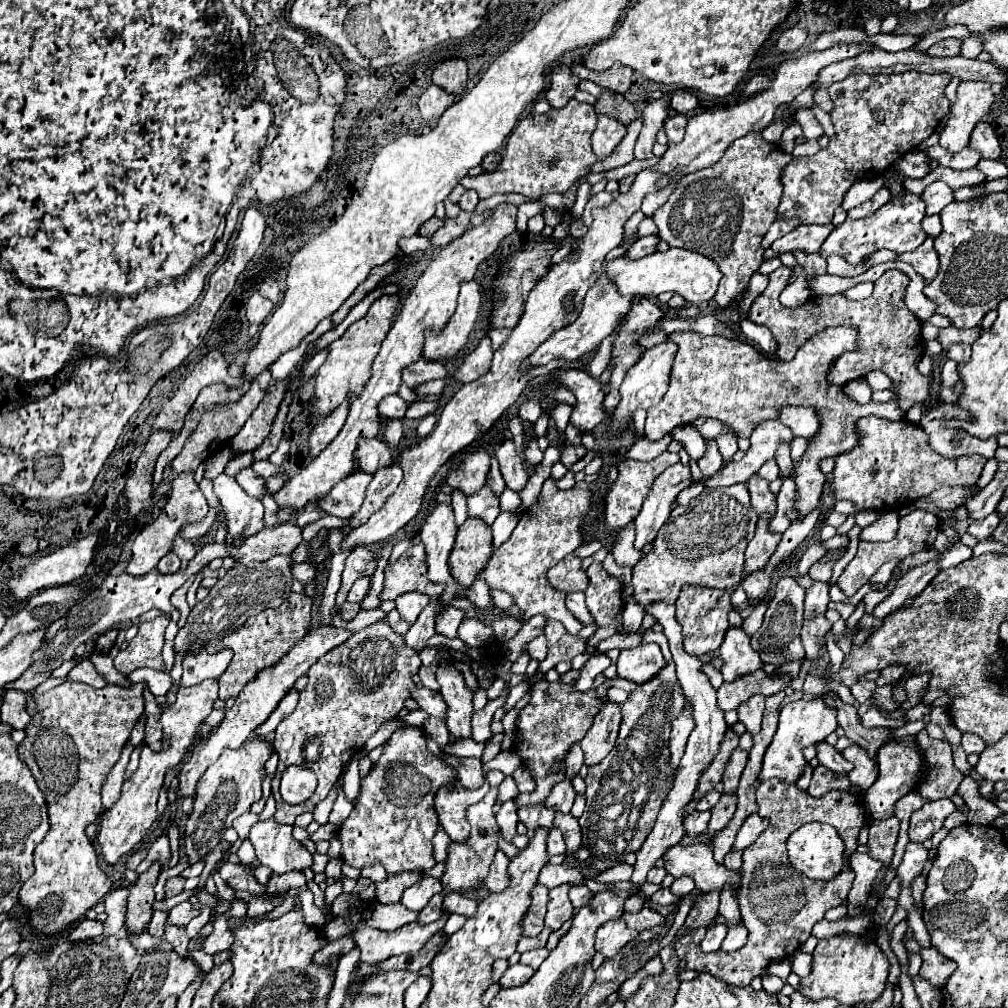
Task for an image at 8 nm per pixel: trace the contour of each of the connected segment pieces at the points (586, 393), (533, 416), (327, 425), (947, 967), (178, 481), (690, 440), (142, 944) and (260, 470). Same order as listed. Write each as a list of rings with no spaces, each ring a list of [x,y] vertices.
[[[560,370],[554,374],[554,378],[566,388],[570,388],[576,396],[576,406],[572,410],[570,424],[580,432],[594,430],[594,426],[606,418],[606,412],[602,410],[606,394],[602,384],[584,370]]]
[[[528,398],[526,402],[522,402],[522,406],[518,408],[518,416],[530,420],[532,424],[540,418],[542,414],[542,406],[540,406],[540,398]]]
[[[338,406],[338,410],[334,410],[334,414],[330,414],[330,418],[326,418],[326,422],[320,422],[318,426],[312,428],[310,438],[308,438],[308,456],[316,458],[316,454],[320,454],[336,436],[338,430],[342,430],[342,422],[346,422],[346,406]]]
[[[932,946],[920,948],[920,956],[922,956],[920,976],[926,978],[934,988],[942,988],[946,984],[946,978],[956,970],[954,962],[942,958],[942,954],[938,954],[938,950],[934,950]]]
[[[190,470],[190,472],[178,474],[172,480],[172,492],[168,494],[168,500],[166,500],[162,514],[136,536],[136,540],[132,544],[132,560],[126,566],[126,572],[134,574],[134,576],[142,576],[142,574],[148,574],[150,570],[154,570],[158,560],[164,554],[168,554],[168,550],[172,548],[172,542],[178,536],[178,532],[186,524],[194,524],[194,522],[204,520],[206,514],[208,514],[208,502],[206,502],[206,496],[202,494],[202,490],[198,488],[198,484],[194,480],[194,472]]]
[[[678,426],[672,434],[674,434],[674,440],[678,440],[678,442],[684,444],[684,448],[692,456],[692,460],[700,460],[706,454],[708,442],[698,432],[698,428],[694,428],[694,426]]]
[[[144,932],[144,934],[140,934],[140,936],[128,934],[128,938],[130,938],[130,942],[132,942],[136,948],[142,948],[142,950],[150,950],[150,948],[156,948],[156,946],[162,942],[162,940],[154,938],[154,936],[150,936],[148,932]]]
[[[258,460],[258,462],[254,462],[250,468],[252,468],[256,474],[260,474],[262,478],[270,478],[272,474],[284,474],[284,470],[278,468],[278,466],[274,466],[270,460]]]

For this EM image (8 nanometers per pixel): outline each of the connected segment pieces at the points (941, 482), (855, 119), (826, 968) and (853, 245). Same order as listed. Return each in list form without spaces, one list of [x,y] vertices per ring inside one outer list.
[[[868,416],[860,418],[856,426],[858,446],[838,454],[834,458],[832,470],[832,490],[836,498],[850,500],[856,510],[848,514],[846,522],[836,528],[836,534],[848,534],[856,524],[856,514],[862,510],[900,510],[902,506],[928,496],[930,492],[942,486],[970,486],[980,478],[986,458],[982,456],[966,456],[966,458],[942,458],[934,450],[930,450],[926,442],[926,432],[908,420],[890,422],[884,418]]]
[[[902,72],[902,74],[850,74],[848,78],[844,78],[842,82],[834,82],[828,92],[830,92],[830,98],[834,102],[834,110],[830,112],[832,116],[832,124],[834,124],[834,130],[836,130],[836,136],[830,140],[830,144],[826,148],[822,148],[818,154],[814,156],[808,156],[808,158],[796,158],[792,156],[790,164],[782,170],[782,184],[784,184],[784,192],[782,192],[782,198],[780,198],[780,204],[776,208],[776,214],[778,218],[798,218],[800,224],[830,224],[832,222],[832,216],[834,216],[834,210],[842,204],[842,198],[846,194],[846,190],[854,184],[854,182],[860,182],[860,180],[874,180],[874,178],[882,178],[886,176],[886,172],[890,170],[890,166],[894,166],[898,162],[900,156],[904,156],[906,152],[918,148],[934,130],[936,126],[940,124],[940,120],[944,118],[944,114],[948,112],[948,98],[944,96],[944,88],[950,84],[952,76],[950,74],[924,74],[924,72]]]
[[[834,936],[828,940],[820,940],[814,950],[814,972],[808,978],[802,978],[802,994],[820,1000],[820,998],[836,998],[840,1004],[860,1004],[874,1002],[887,982],[890,963],[876,944],[864,944],[860,936]]]
[[[906,192],[904,196],[892,196],[892,200],[886,202],[886,206],[882,206],[880,210],[876,210],[872,216],[866,216],[862,220],[846,218],[844,224],[836,226],[830,232],[830,236],[824,240],[824,244],[822,244],[818,254],[822,258],[828,258],[830,254],[840,254],[850,264],[858,264],[866,256],[870,256],[872,252],[876,252],[880,248],[888,248],[892,252],[916,250],[926,240],[926,232],[920,226],[922,218],[926,216],[924,210],[926,210],[926,206],[924,206],[922,198],[916,196],[916,194]]]

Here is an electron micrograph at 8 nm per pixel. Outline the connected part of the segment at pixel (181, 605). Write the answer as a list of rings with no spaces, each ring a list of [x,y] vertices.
[[[190,576],[190,578],[172,594],[172,604],[174,604],[174,608],[180,612],[180,618],[178,618],[177,622],[178,628],[182,628],[187,624],[190,606],[188,606],[188,602],[186,601],[186,592],[188,592],[188,588],[192,586],[192,582],[194,582],[194,576]]]

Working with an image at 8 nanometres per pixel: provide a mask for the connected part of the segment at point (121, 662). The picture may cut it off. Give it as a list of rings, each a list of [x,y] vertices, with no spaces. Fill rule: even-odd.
[[[162,614],[150,622],[144,622],[138,634],[130,640],[126,650],[114,658],[114,668],[118,672],[132,672],[136,668],[154,668],[164,670],[162,662],[162,644],[164,644],[164,628],[168,626],[170,616]]]

